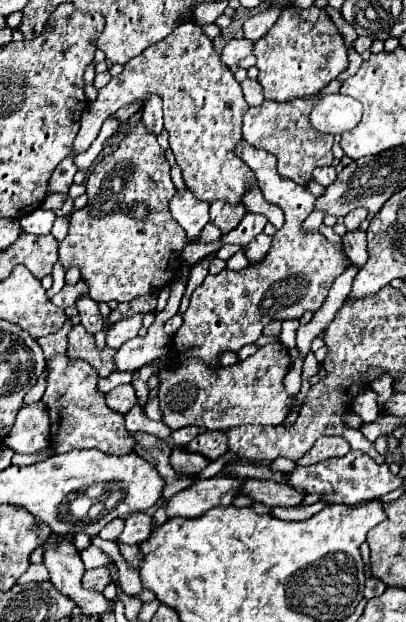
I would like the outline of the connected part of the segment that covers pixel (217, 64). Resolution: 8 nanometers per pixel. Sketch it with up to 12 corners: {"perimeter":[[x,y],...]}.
{"perimeter":[[195,22],[99,90],[75,154],[153,92],[193,196],[257,186],[235,154],[249,104]]}

